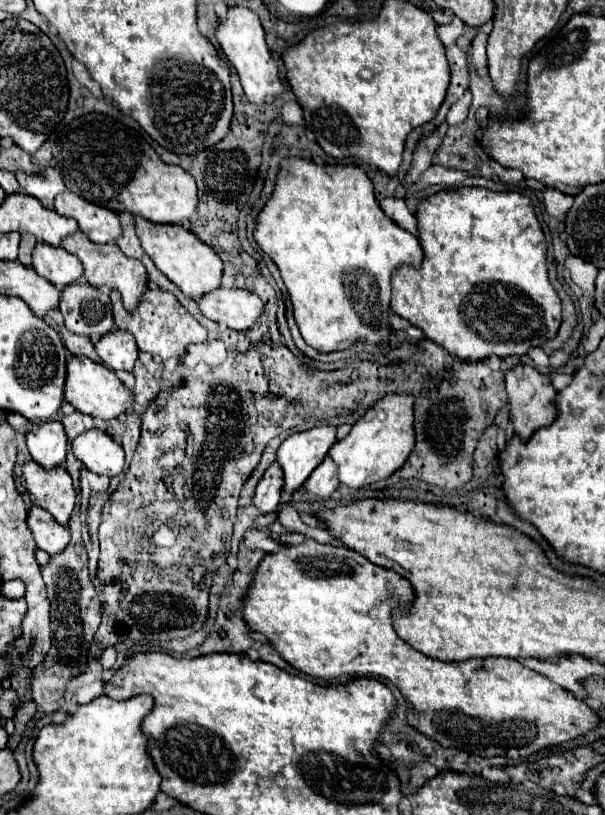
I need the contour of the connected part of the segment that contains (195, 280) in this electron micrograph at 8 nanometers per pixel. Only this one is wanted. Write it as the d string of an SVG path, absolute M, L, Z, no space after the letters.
M136 217L136 233L142 243L142 249L150 255L154 265L174 283L178 289L194 299L200 301L202 295L216 291L222 285L222 259L202 243L194 233L186 231L180 225L154 225L142 217Z

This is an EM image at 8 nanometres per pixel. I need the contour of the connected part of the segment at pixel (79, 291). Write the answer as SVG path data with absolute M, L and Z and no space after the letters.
M86 281L74 283L66 289L62 289L60 297L60 313L64 315L64 325L68 331L76 335L86 335L90 339L100 339L108 331L114 329L114 319L112 319L112 307L110 307L110 295L108 291L94 289Z

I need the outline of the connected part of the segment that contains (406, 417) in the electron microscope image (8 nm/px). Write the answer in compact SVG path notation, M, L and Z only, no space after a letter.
M386 395L384 399L380 399L380 403L376 403L372 409L366 411L366 415L352 427L352 431L342 441L336 441L332 445L328 457L338 467L338 481L340 481L340 485L350 487L350 489L368 487L372 483L388 479L390 475L394 475L402 467L402 463L408 459L410 451L414 449L414 441L416 441L412 403L414 401L412 401L410 395Z

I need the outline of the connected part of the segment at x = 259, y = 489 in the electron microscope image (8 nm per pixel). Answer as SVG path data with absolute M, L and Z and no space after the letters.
M272 463L260 483L256 485L256 495L254 495L254 505L260 513L270 513L276 511L280 505L280 495L282 495L282 469L278 463Z

